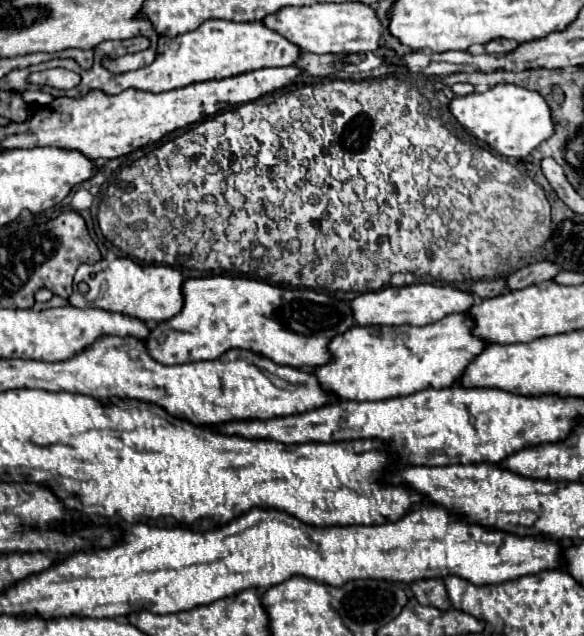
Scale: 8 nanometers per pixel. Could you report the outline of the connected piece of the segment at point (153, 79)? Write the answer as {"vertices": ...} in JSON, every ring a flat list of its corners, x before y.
{"vertices":[[206,20,196,28,194,32,186,32,180,36,160,36,158,40,158,52,156,60,150,66,144,66,134,72,114,74,102,66,104,58,116,58,120,56,120,42,102,42,94,48,94,66,92,70,80,70,82,82,72,90,52,90,42,86,44,92,60,98,70,96,78,98,88,94,90,90,102,90,106,94,120,94,128,88,146,90,146,92,166,92,174,88,184,88,196,82,204,80,220,80,268,66,292,66,300,58,300,48,286,40,282,34,276,34,276,30,268,30,268,26,260,22,230,22,230,20]]}

